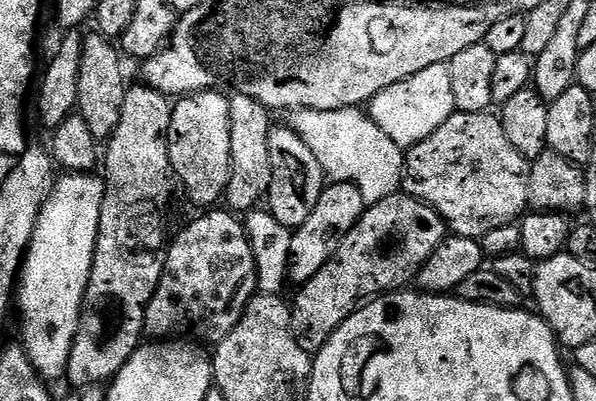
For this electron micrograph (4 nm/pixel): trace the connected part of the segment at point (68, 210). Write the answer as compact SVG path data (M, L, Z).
M64 173L61 176L61 179L59 176L55 180L52 194L40 211L18 276L18 307L20 303L20 323L24 326L22 345L28 351L36 372L45 381L63 380L68 369L70 349L74 345L82 301L88 288L88 278L96 252L105 192L103 178L95 174Z

